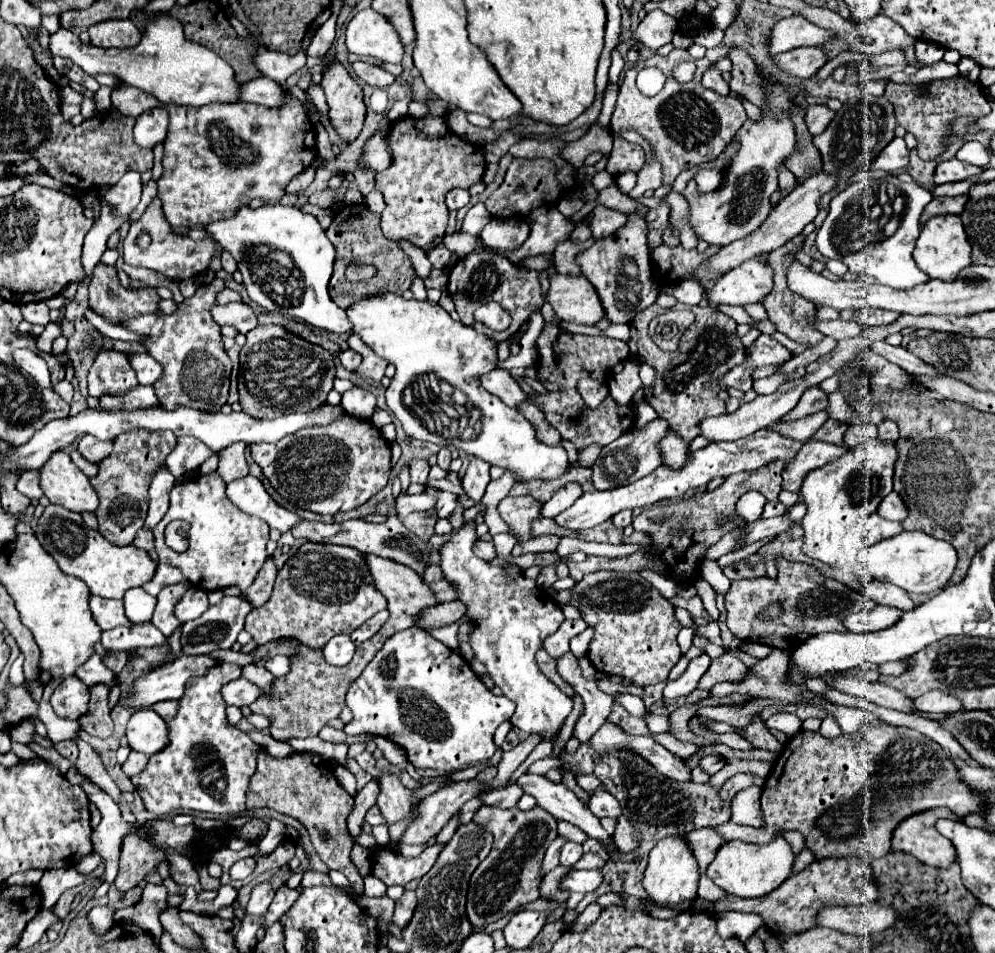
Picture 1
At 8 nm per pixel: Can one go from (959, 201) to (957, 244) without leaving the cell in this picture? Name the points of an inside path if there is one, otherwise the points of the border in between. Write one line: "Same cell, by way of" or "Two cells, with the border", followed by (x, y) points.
Two cells, with the border (922, 227), (932, 217), (935, 216), (960, 216)

